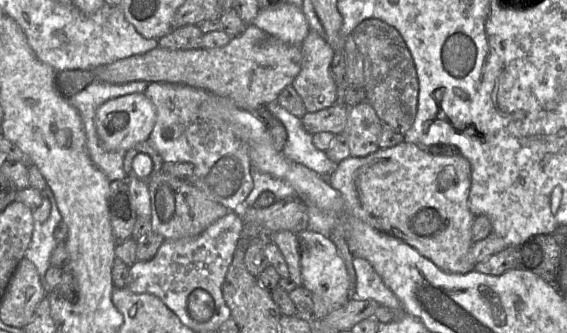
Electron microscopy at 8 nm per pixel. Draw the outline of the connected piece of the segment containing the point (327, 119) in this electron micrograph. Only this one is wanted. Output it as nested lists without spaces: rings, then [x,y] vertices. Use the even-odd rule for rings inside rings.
[[[334,104],[317,112],[307,112],[301,118],[303,127],[311,135],[319,132],[337,135],[345,128],[348,108],[345,104]]]

